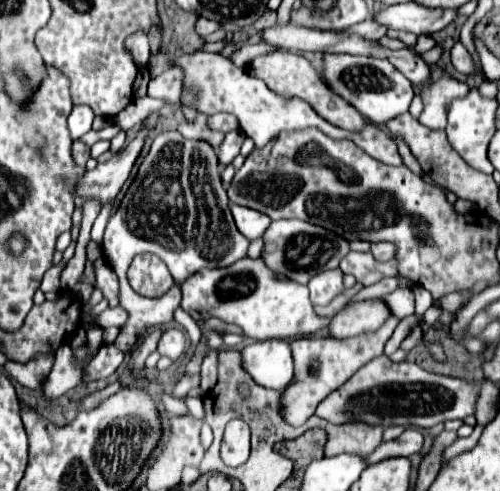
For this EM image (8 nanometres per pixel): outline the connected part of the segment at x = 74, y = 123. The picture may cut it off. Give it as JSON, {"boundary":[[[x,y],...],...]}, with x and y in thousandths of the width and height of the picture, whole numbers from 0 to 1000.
{"boundary":[[[150,214],[134,246],[142,283],[158,283],[162,275],[170,275],[182,263],[182,251],[186,251],[186,226],[174,214]]]}

